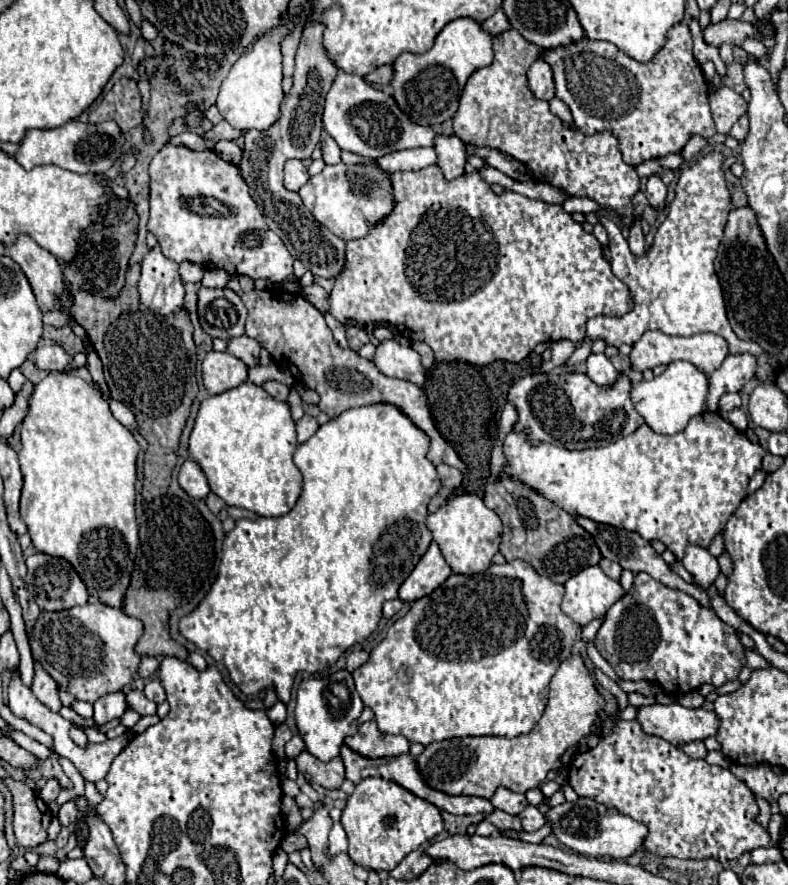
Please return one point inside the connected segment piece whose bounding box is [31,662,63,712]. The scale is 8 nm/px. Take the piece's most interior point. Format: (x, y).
(44, 687)

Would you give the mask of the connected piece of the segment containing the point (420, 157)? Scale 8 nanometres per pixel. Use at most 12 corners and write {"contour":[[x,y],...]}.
{"contour":[[433,148],[395,150],[377,164],[383,170],[419,170],[437,162]]}

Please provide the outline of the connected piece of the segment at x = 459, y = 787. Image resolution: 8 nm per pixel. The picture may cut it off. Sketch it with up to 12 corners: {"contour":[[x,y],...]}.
{"contour":[[573,654],[529,734],[433,742],[431,788],[489,800],[545,782],[605,698]]}

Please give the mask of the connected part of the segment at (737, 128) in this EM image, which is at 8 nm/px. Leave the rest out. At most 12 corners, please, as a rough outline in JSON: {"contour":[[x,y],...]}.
{"contour":[[741,116],[731,128],[737,140],[747,138],[749,120]]}

